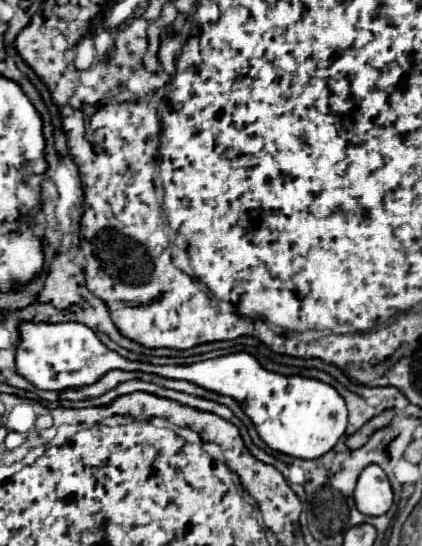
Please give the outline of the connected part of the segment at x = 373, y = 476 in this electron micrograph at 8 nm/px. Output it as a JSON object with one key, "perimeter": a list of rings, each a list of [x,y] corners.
{"perimeter":[[[378,464],[364,468],[354,490],[358,510],[366,516],[382,516],[390,510],[392,498],[392,488],[384,470]]]}

